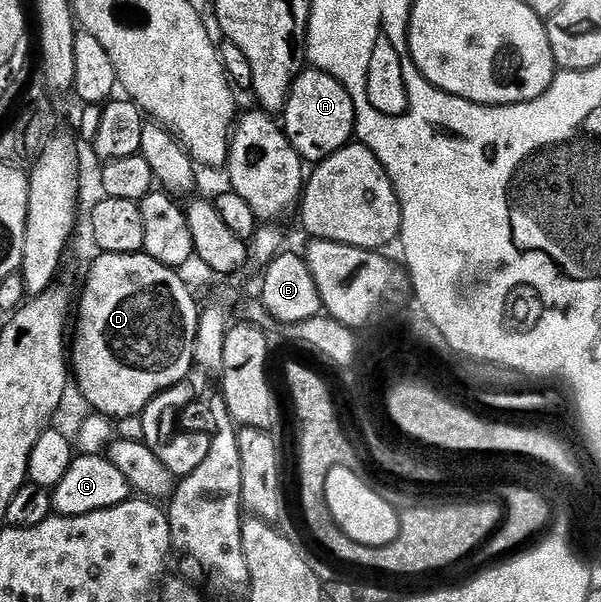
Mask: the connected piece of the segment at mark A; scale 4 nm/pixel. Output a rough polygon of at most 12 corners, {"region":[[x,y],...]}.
{"region":[[313,67],[286,100],[286,138],[306,163],[355,136],[352,95]]}

